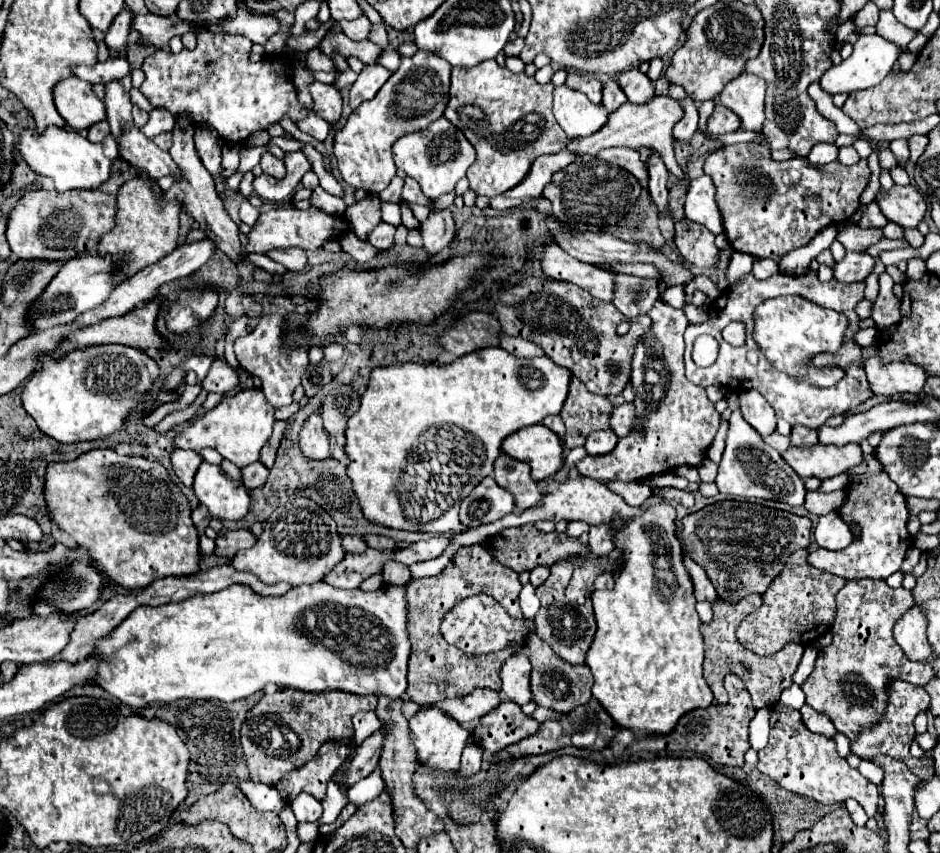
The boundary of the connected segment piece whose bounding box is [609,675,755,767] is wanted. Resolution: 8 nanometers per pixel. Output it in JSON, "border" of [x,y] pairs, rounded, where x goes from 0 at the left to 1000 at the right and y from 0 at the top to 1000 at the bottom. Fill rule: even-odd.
{"border":[[[773,791],[771,794],[771,808],[776,812],[776,824],[767,826],[767,824],[756,824],[750,831],[737,831],[733,836],[729,836],[718,855],[710,862],[686,862],[686,864],[676,864],[676,859],[671,859],[669,855],[661,855],[659,862],[652,864],[652,869],[648,871],[652,885],[656,890],[667,890],[673,883],[682,883],[682,880],[739,880],[744,885],[752,885],[756,892],[761,892],[763,897],[780,897],[780,899],[788,899],[793,894],[793,880],[799,876],[797,873],[797,848],[803,841],[803,829],[799,824],[799,815],[793,808],[790,798],[784,791]]]}

